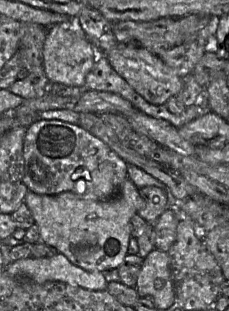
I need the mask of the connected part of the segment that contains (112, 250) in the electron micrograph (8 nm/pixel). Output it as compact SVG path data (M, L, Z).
M129 178L125 180L116 196L106 200L84 199L71 192L58 195L40 195L29 190L25 197L25 203L39 228L40 242L56 249L74 265L88 271L102 273L107 270L118 269L125 262L129 241L132 237L131 219L137 214L140 201L139 189Z

